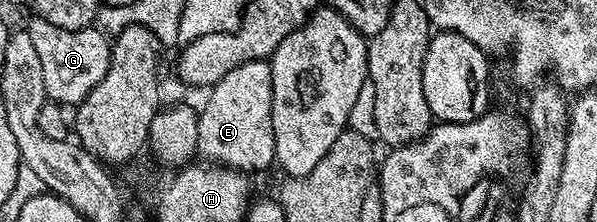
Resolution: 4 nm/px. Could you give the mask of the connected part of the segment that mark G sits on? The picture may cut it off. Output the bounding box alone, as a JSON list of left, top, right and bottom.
[27,17,110,104]

